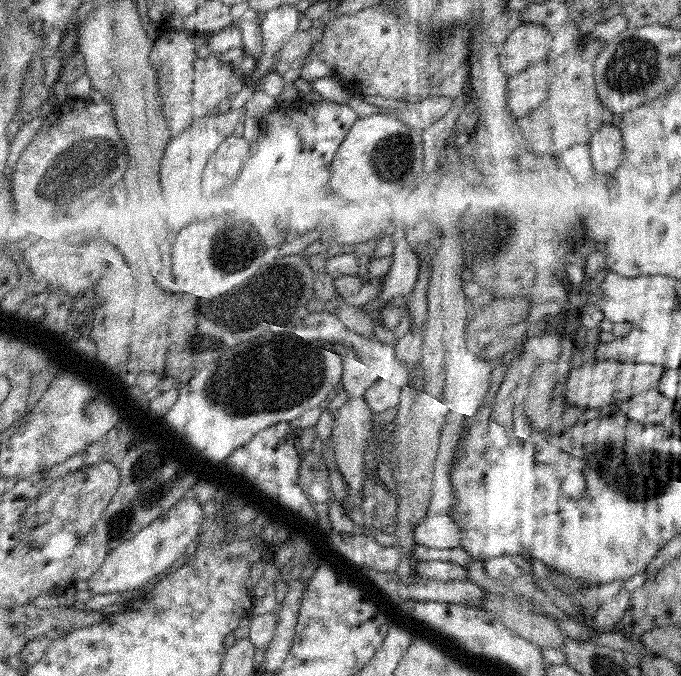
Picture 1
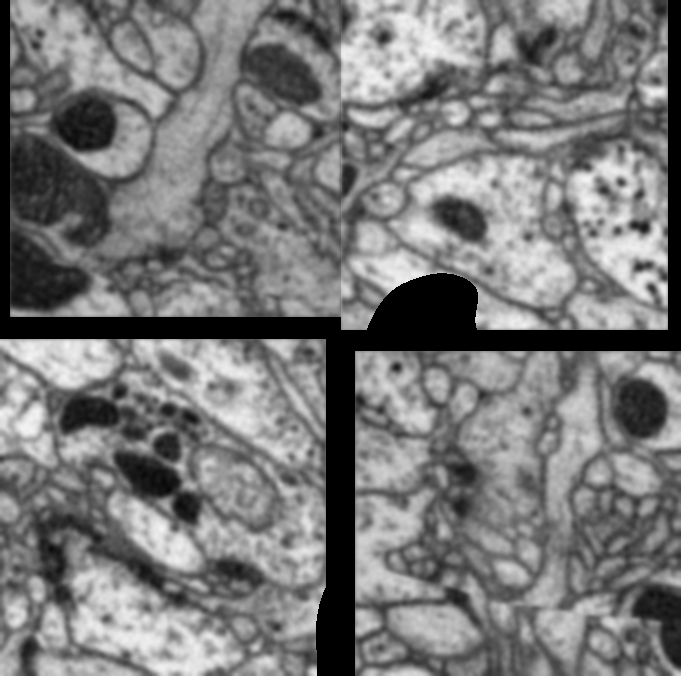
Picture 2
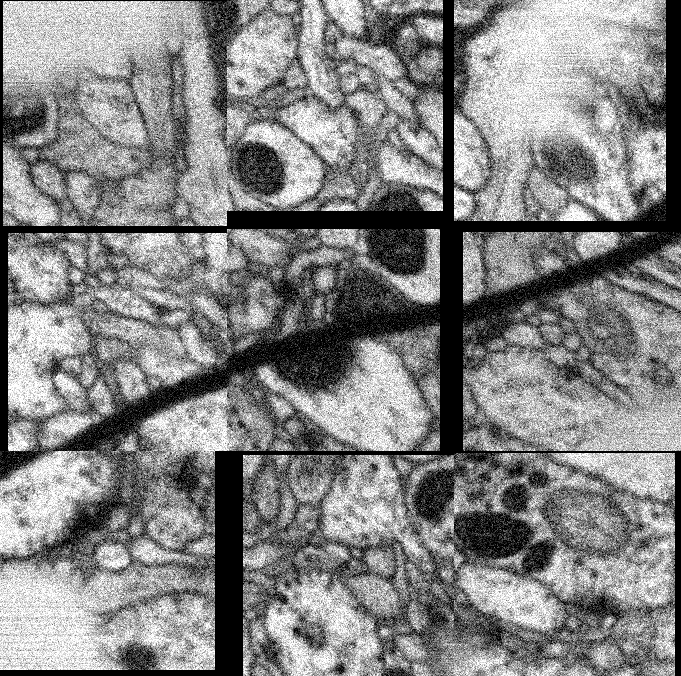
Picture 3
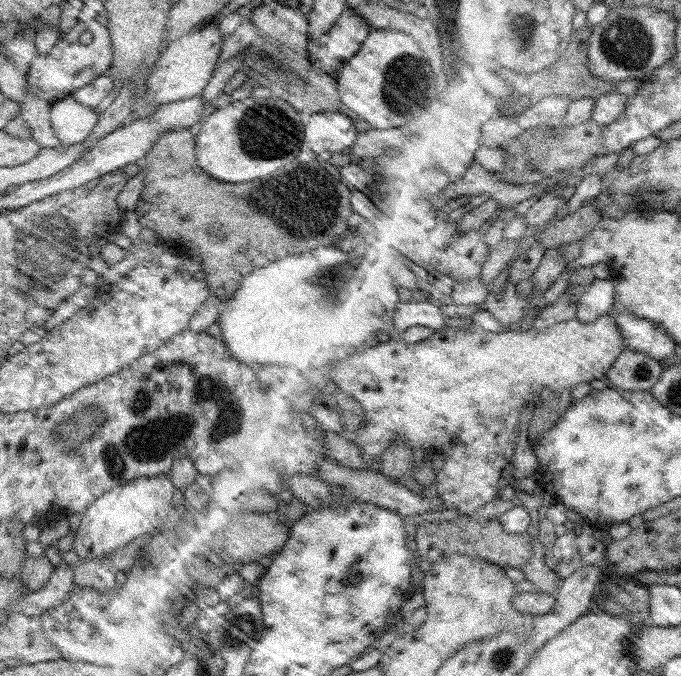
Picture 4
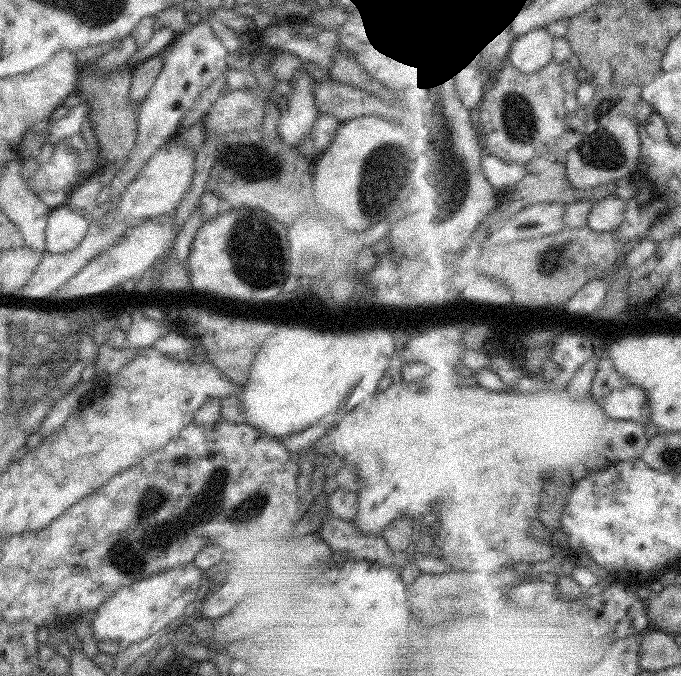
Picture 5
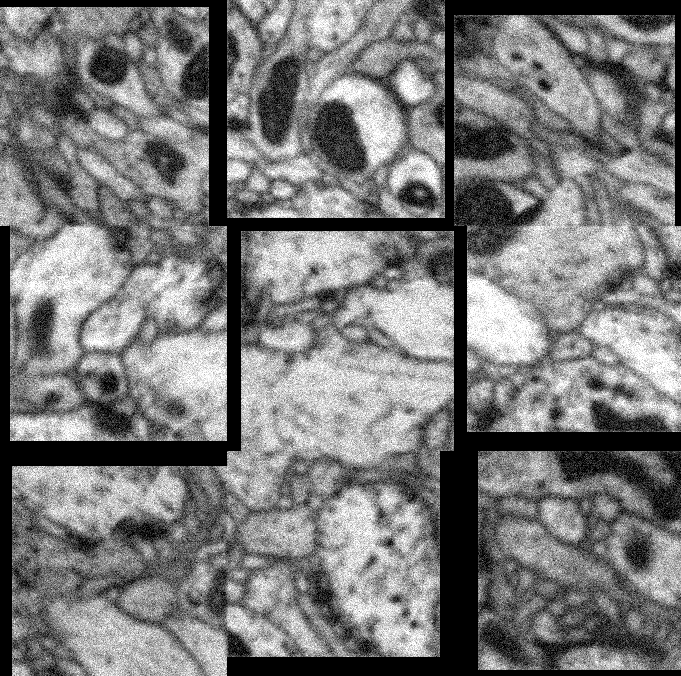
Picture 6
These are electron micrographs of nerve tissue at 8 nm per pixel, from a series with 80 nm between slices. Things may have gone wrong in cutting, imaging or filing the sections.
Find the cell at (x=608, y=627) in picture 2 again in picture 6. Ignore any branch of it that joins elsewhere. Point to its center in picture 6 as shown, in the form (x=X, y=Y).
(x=293, y=337)

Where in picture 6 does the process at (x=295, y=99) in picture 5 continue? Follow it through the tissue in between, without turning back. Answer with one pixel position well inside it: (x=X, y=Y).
(x=410, y=85)

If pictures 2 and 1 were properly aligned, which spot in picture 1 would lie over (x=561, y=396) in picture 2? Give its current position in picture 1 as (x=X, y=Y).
(x=475, y=152)

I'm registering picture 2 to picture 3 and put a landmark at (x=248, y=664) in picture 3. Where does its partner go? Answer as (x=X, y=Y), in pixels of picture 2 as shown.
(x=540, y=219)

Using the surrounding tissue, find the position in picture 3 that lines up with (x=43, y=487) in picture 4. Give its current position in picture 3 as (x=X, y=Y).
(x=612, y=577)

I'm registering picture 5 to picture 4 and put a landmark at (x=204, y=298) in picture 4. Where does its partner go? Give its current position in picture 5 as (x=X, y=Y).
(x=211, y=383)

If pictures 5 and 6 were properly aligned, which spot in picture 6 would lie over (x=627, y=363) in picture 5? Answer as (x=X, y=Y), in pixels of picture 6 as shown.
(x=106, y=293)

